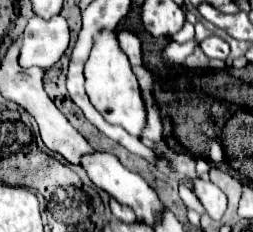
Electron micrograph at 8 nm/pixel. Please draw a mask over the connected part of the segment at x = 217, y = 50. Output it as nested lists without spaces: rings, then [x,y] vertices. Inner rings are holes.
[[[216,35],[204,39],[204,41],[200,43],[200,47],[202,47],[202,51],[204,51],[208,57],[214,57],[214,59],[226,59],[226,57],[230,55],[230,45],[228,45],[224,39],[216,37]]]

